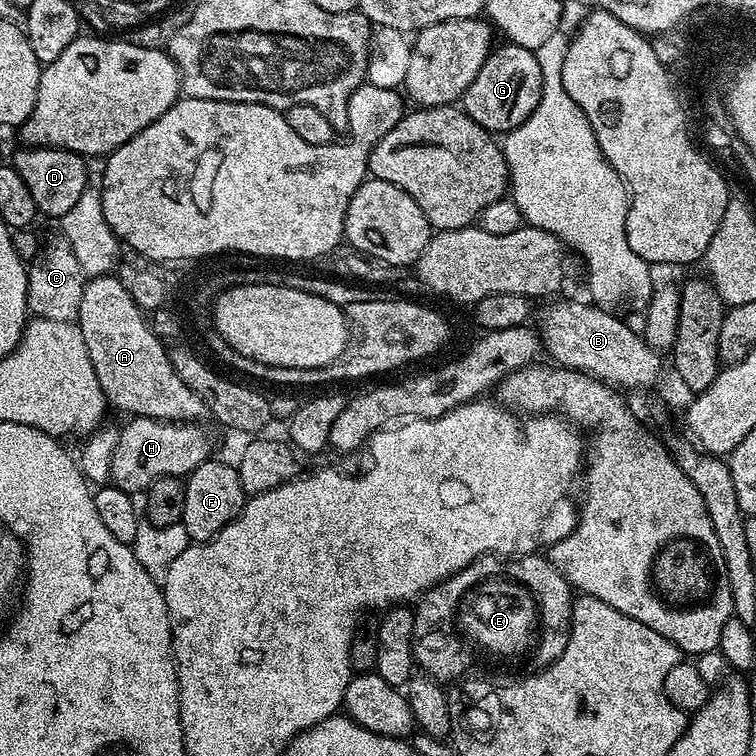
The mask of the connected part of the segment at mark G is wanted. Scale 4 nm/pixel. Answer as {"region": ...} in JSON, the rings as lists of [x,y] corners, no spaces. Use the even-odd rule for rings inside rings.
{"region":[[[511,42],[495,47],[461,97],[465,113],[493,134],[506,134],[533,113],[541,98],[542,72],[535,51]]]}

